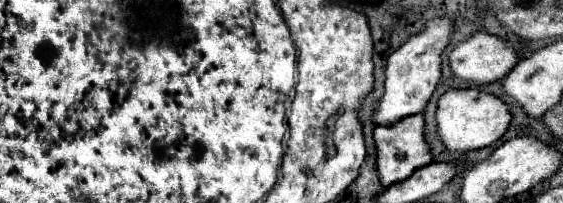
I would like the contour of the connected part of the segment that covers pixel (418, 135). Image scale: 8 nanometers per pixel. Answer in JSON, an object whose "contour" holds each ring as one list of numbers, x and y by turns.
{"contour":[[421,113,405,117,397,125,377,127,373,133,373,139,377,147,377,173,379,173,379,181,383,187,391,187,397,181,405,181,407,177,411,177,413,171,433,161,427,149,427,143,423,139,423,115]]}

